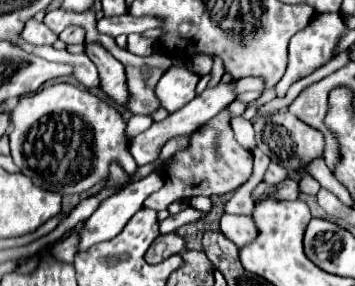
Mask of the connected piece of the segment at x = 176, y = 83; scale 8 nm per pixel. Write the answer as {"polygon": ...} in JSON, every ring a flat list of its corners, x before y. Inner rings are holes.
{"polygon":[[170,67,156,85,156,95,160,105,170,113,184,107,192,97,196,97,194,89,200,75,192,73,186,67]]}

